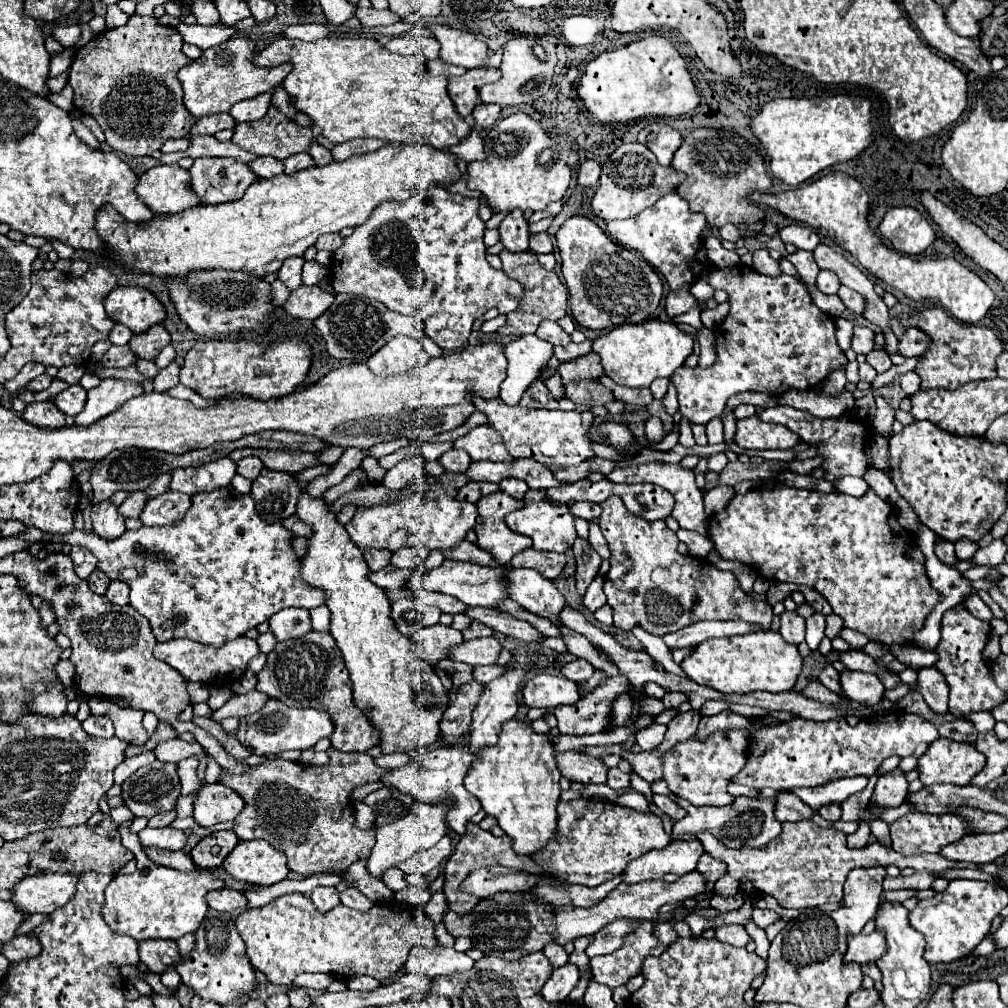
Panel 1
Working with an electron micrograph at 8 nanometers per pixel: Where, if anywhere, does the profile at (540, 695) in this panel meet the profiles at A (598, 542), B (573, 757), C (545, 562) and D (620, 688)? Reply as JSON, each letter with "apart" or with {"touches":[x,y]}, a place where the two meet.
{"A":"apart","B":"apart","C":"apart","D":{"touches":[567,704]}}

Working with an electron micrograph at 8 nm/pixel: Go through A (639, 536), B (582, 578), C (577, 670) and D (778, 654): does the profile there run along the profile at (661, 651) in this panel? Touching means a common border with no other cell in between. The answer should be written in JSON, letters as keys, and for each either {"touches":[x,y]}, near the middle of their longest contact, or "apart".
{"A":{"touches":[646,631]},"B":"apart","C":"apart","D":{"touches":[684,671]}}

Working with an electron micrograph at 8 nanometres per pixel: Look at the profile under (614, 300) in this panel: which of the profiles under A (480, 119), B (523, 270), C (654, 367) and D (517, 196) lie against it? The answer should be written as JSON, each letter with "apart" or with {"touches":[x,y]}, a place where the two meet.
{"A":"apart","B":{"touches":[567,296]},"C":{"touches":[628,323]},"D":"apart"}

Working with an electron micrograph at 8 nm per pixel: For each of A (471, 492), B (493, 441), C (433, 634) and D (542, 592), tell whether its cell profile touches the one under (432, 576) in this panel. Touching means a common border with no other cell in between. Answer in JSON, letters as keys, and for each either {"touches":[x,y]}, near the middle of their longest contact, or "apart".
{"A":"apart","B":"apart","C":"apart","D":{"touches":[506,581]}}

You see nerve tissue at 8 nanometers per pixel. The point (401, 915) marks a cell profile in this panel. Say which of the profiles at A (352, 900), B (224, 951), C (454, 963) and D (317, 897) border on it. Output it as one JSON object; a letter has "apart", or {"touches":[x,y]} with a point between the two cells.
{"A":{"touches":[354,908]},"B":{"touches":[244,943]},"C":{"touches":[421,946]},"D":{"touches":[319,909]}}

